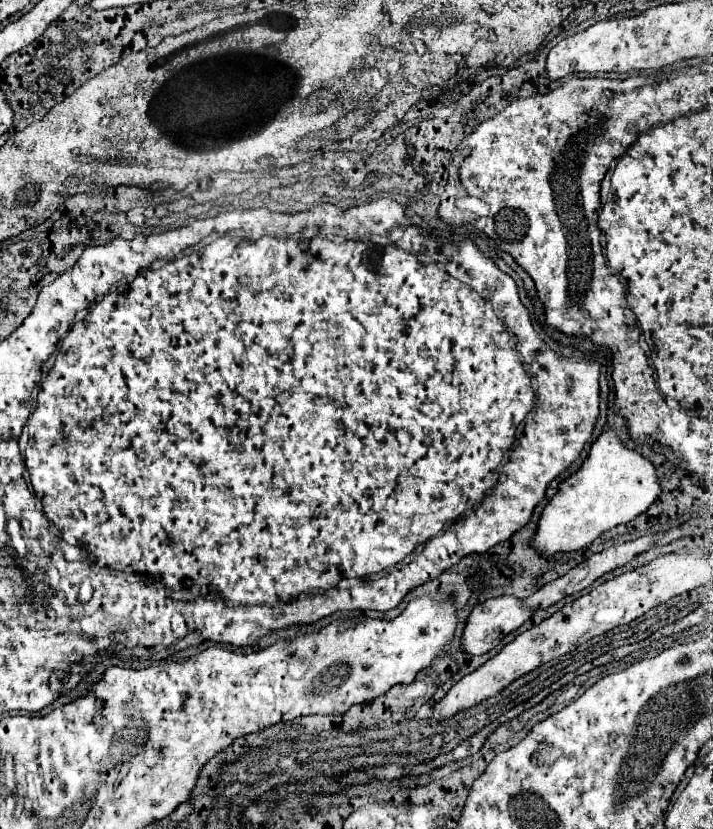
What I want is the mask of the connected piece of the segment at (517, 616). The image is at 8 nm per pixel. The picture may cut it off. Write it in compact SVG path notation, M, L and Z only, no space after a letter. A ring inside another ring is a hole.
M497 597L497 599L487 599L485 603L475 605L475 609L467 617L467 623L463 629L461 651L469 653L469 655L483 655L483 653L491 651L493 647L497 647L501 643L501 639L505 635L519 629L531 615L533 615L533 609L523 607L523 601L515 599L515 597Z

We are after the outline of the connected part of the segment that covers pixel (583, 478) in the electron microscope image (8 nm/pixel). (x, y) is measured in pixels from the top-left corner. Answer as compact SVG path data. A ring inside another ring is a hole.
M605 431L591 445L583 465L559 483L557 493L541 513L531 543L543 555L583 549L601 533L645 513L649 505L659 497L659 493L661 489L651 461L647 461L637 451L627 449L615 431Z

